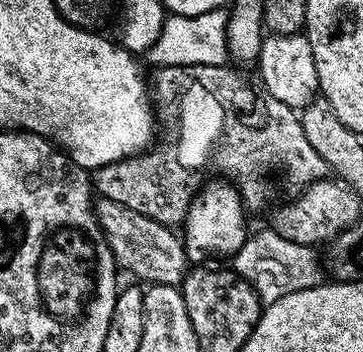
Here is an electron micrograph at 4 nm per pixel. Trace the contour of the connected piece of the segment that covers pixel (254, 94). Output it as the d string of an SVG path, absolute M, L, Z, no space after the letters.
M192 64L191 66L160 66L151 76L151 103L159 139L148 150L119 162L92 169L93 191L101 200L119 202L137 210L147 218L170 226L184 225L189 203L206 183L205 170L224 178L241 195L241 202L250 213L261 212L265 204L288 202L306 192L317 180L330 175L327 162L315 154L307 134L303 134L300 115L283 106L279 98L271 98L264 88L253 84L236 67L225 64Z

